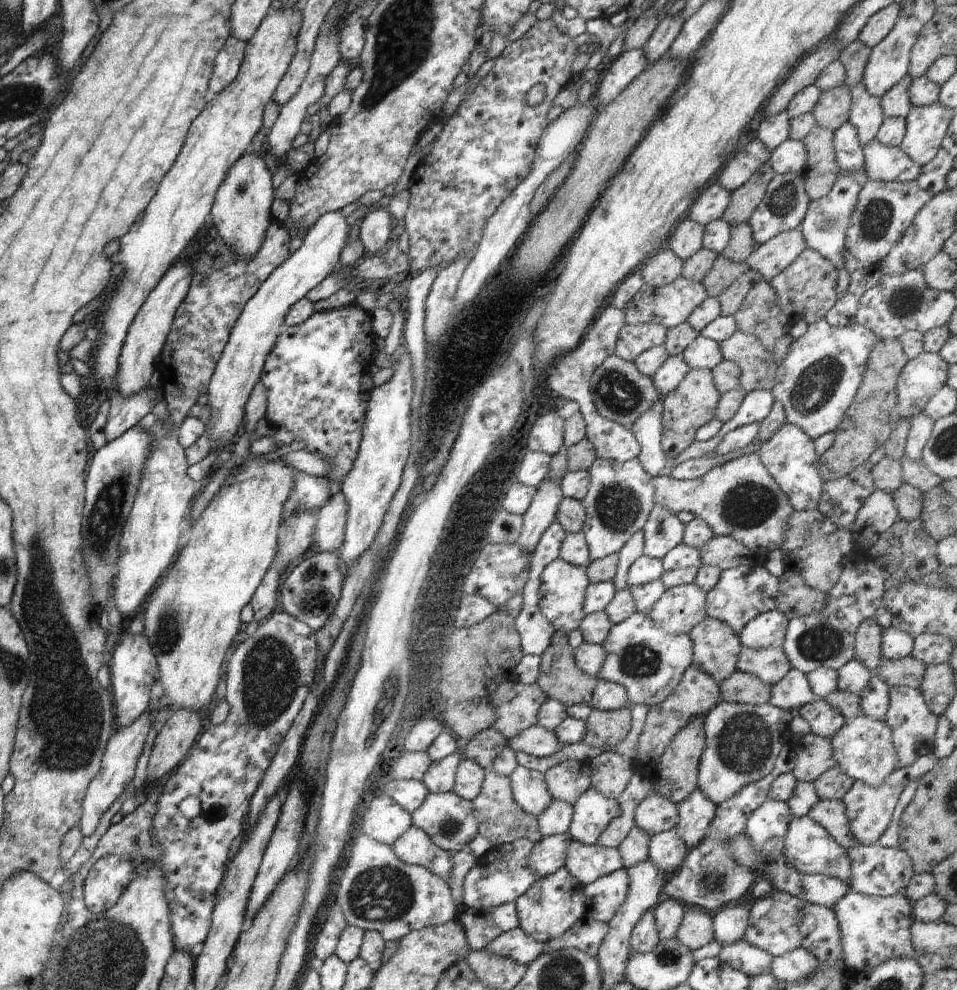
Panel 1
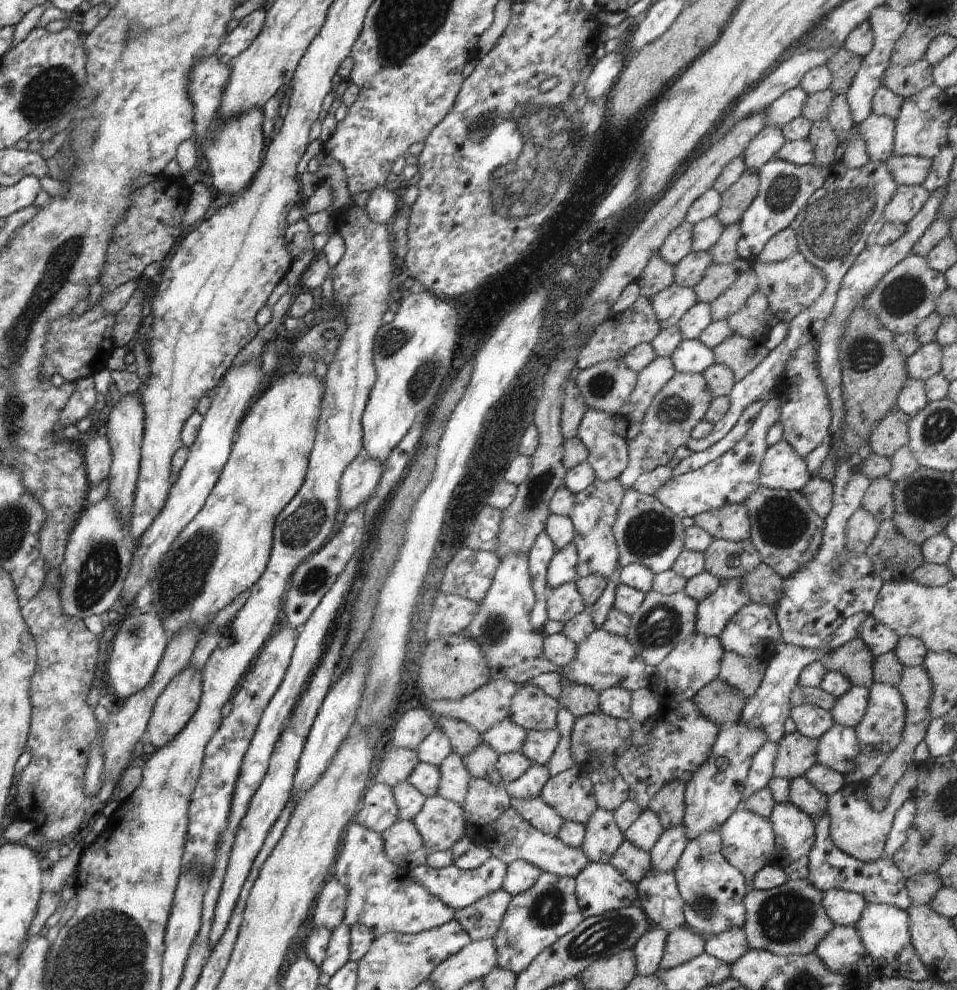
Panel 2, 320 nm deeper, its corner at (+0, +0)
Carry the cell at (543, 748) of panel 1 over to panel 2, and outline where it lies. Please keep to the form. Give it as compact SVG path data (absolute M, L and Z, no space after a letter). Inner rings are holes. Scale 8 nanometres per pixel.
M505 718L493 724L487 731L481 734L481 739L492 747L499 755L504 753L521 752L527 735L527 730L514 724L509 718Z

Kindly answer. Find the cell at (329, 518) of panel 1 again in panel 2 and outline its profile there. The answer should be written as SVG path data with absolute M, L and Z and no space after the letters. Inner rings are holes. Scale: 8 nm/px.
M364 450L358 453L358 456L343 470L339 482L339 504L340 507L348 512L355 509L359 504L366 504L368 498L372 496L373 492L379 485L381 474L383 473L383 464L374 457L368 456Z

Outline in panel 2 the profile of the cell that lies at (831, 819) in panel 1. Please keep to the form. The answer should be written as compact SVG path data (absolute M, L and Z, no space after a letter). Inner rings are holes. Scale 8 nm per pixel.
M796 777L790 781L789 802L809 814L814 824L827 815L827 800L828 797L816 790L806 777Z

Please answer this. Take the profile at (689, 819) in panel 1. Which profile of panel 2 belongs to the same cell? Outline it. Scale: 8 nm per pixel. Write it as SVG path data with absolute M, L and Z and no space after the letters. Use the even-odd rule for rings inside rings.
M683 825L666 829L649 852L651 870L658 873L674 871L688 841Z

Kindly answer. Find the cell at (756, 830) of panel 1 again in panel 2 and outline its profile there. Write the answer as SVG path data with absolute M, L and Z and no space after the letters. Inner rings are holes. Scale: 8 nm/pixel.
M741 805L718 830L721 836L722 856L742 873L748 888L752 887L754 875L766 865L774 864L777 846L775 845L775 834L771 822L756 813L747 811Z

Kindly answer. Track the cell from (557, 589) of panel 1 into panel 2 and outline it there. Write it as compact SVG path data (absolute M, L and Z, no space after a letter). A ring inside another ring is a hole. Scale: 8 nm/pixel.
M573 542L557 549L547 568L547 583L550 589L575 581L578 578L575 569L577 564L577 546Z

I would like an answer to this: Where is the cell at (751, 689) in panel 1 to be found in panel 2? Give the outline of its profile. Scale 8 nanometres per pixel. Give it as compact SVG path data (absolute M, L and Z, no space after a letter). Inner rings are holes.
M720 679L701 688L691 700L700 714L710 719L718 728L726 723L740 722L741 710L745 705L739 692Z

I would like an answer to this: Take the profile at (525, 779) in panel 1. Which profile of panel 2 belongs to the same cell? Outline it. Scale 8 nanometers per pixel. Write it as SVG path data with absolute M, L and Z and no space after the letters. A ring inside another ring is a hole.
M539 796L533 799L512 799L511 806L534 828L551 837L556 837L564 824L563 818Z

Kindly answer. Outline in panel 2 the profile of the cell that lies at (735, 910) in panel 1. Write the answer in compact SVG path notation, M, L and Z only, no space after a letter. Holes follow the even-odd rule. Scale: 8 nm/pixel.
M732 927L710 937L705 942L705 952L732 966L747 950L748 941L743 929Z

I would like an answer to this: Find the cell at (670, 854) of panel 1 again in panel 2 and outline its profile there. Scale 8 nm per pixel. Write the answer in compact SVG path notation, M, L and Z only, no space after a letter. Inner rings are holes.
M674 871L658 873L650 872L637 884L638 904L650 918L651 925L662 927L668 934L676 929L685 926L685 916L683 915L684 901L679 893Z

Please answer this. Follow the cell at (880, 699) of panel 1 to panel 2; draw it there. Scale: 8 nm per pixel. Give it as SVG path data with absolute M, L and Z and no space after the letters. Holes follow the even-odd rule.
M852 685L846 694L836 699L834 708L829 712L834 724L856 727L868 708L868 699L869 692L866 687Z

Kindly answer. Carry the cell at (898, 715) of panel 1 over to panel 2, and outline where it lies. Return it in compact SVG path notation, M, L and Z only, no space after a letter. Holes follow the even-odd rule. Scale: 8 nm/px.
M873 683L868 689L868 708L853 729L856 731L859 753L855 758L853 769L845 776L845 785L866 781L874 776L890 753L898 746L906 722L906 705L897 687L888 683Z

